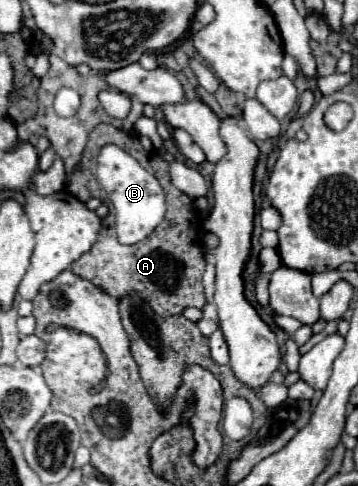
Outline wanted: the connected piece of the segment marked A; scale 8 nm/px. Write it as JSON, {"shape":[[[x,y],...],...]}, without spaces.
{"shape":[[[186,194],[166,196],[168,212],[160,226],[142,242],[122,246],[114,236],[112,214],[104,222],[104,238],[98,238],[94,248],[80,256],[70,270],[80,278],[90,280],[102,292],[112,298],[124,298],[128,294],[140,296],[152,306],[158,316],[176,316],[184,308],[202,308],[206,304],[202,274],[204,274],[204,248],[202,248],[202,218],[194,206],[194,200]]]}

